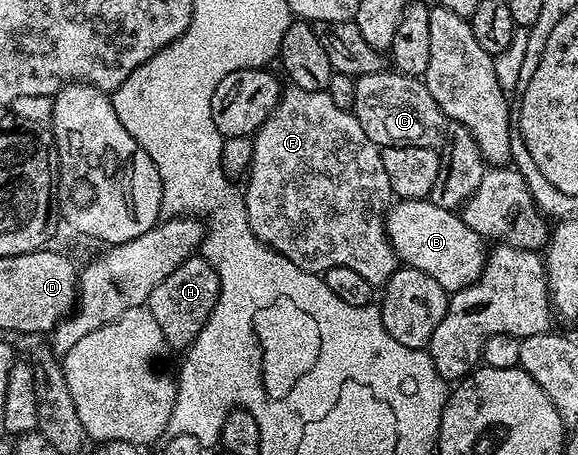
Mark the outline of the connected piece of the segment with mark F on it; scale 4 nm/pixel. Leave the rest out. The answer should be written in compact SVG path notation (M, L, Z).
M290 85L269 119L252 135L252 142L249 183L243 186L243 193L247 220L257 239L309 274L324 275L336 266L351 268L373 287L384 287L399 269L397 253L385 231L386 215L395 195L383 169L381 147L367 140L367 132L363 132L363 124L355 115L339 108L328 90L307 92Z

